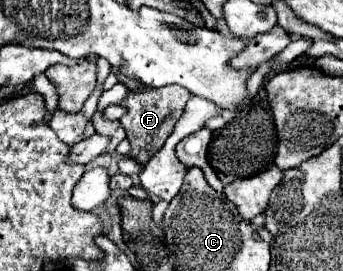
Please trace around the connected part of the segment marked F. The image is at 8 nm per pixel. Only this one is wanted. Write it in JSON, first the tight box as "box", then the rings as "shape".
{"box":[120,92,192,162],"shape":[[[130,92],[126,96],[122,106],[126,106],[128,112],[126,112],[126,116],[120,118],[120,124],[124,126],[126,136],[132,144],[132,156],[136,156],[140,162],[148,162],[150,150],[158,150],[160,146],[164,146],[164,142],[170,136],[174,124],[182,116],[184,106],[186,106],[190,96],[192,94],[178,94],[178,100],[148,100],[144,92],[136,92],[136,94]]]}

